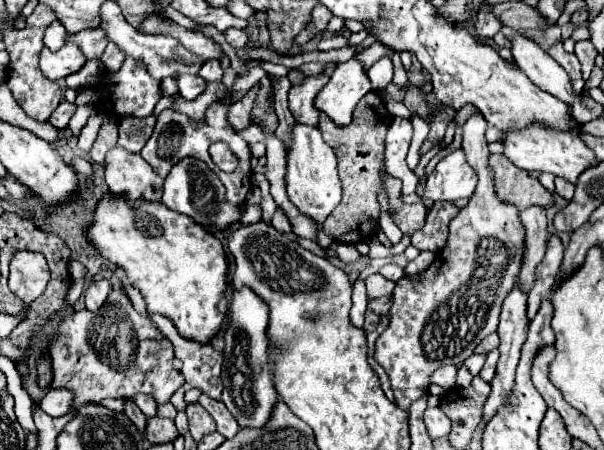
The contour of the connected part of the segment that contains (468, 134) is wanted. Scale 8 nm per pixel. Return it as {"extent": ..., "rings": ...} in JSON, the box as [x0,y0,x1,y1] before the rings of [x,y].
{"extent":[374,113,524,409],"rings":[[[480,113],[470,115],[462,129],[462,149],[470,167],[478,173],[478,187],[464,209],[450,221],[450,239],[446,247],[436,255],[434,263],[420,275],[402,277],[394,289],[394,303],[392,303],[392,319],[386,331],[376,339],[374,359],[384,367],[390,377],[390,385],[394,391],[396,405],[408,409],[412,401],[424,397],[430,387],[430,373],[442,365],[462,365],[466,357],[470,357],[476,345],[498,329],[500,307],[510,287],[514,287],[518,279],[518,271],[522,265],[522,247],[524,247],[524,233],[520,211],[514,205],[498,201],[494,193],[494,171],[488,165],[488,141],[484,137],[486,121]]]}

